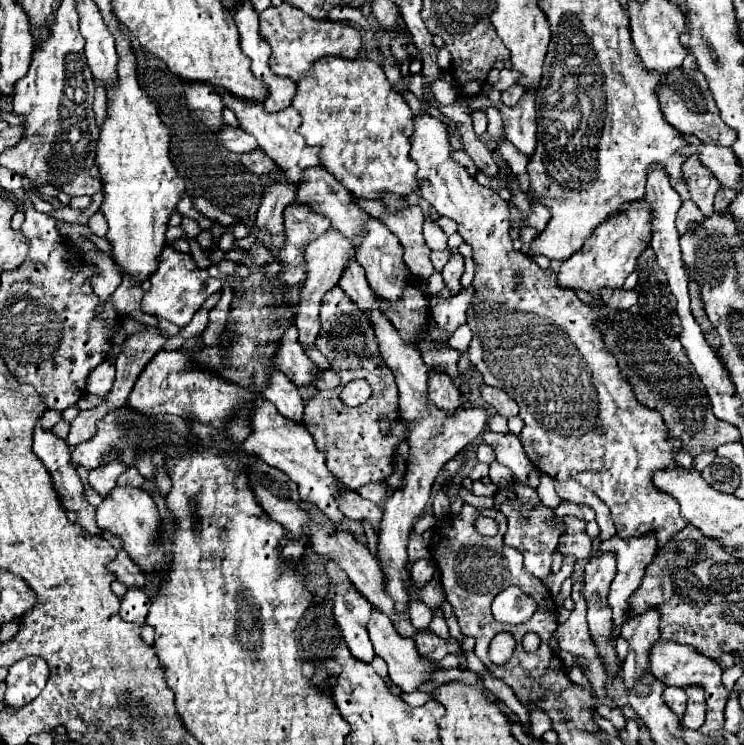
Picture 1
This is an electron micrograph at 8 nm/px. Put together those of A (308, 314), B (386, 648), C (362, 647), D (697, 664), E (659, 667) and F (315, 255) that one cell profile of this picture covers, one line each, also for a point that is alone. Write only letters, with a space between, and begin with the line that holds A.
A F
B
C
D E

